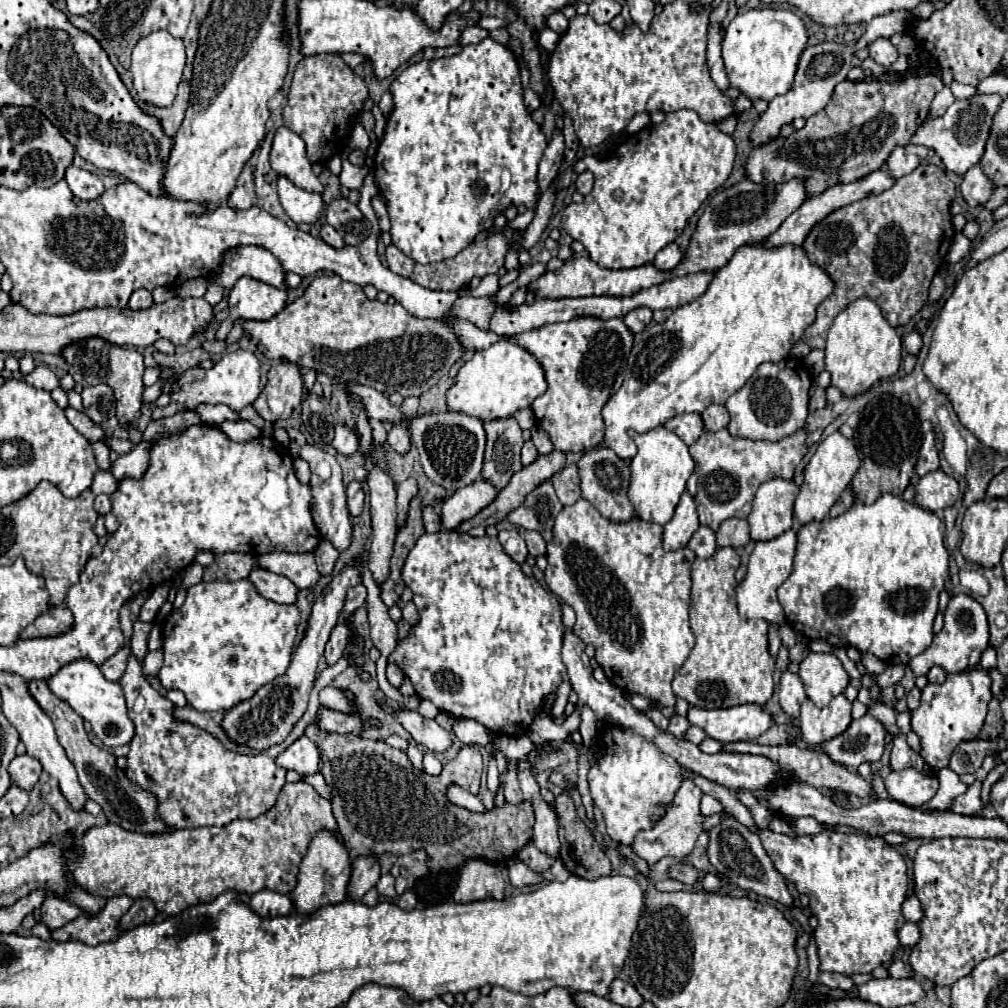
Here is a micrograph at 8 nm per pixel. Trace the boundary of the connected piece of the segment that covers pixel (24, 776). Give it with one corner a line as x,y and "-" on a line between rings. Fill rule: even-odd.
16,756
14,762
10,762
10,776
12,782
24,790
32,790
42,774
42,764
34,756

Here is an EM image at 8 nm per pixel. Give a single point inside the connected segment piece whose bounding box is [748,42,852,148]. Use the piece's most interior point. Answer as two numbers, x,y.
821,67

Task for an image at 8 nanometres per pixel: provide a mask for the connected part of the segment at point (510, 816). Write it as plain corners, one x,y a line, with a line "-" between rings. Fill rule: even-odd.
316,726
306,728
306,736
316,742
322,750
322,774
334,790
334,818
338,822
338,832
344,838
350,858
362,856
362,854
408,854
414,850
426,850
430,856
428,868
432,872
438,870
456,870
460,868
468,858
480,858
486,862
506,862
512,858
520,848
524,848
532,838
532,826
534,826
534,808
532,802
524,802
522,806
510,806
494,808
494,812
470,812
460,806
452,806
444,798
444,790
448,784
458,784
468,788
470,792
478,792
480,788
480,774
482,774
482,756
480,750
474,746
464,746
460,754
448,762
442,768
442,774
430,776
426,772
416,770
406,752
396,750
380,740
366,740
362,736
340,736
340,734
328,734

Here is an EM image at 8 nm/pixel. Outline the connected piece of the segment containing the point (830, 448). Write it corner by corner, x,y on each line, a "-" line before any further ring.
834,432
826,440
822,440
804,470
804,482
794,502
794,514
800,520
800,524
820,522
822,518
826,518
828,510
834,506
840,494
848,488
858,468
860,468
860,456
848,438
844,438
840,432

